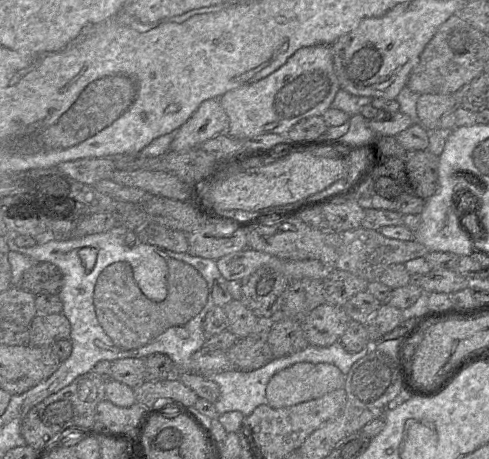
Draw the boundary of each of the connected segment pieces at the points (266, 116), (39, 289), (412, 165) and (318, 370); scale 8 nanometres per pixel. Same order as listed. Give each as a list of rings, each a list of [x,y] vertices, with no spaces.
[[[319,44],[298,49],[280,68],[270,75],[230,90],[218,99],[229,118],[226,133],[233,138],[248,138],[263,134],[285,135],[300,120],[322,115],[330,108],[339,90],[340,85],[333,67],[331,46]]]
[[[35,262],[22,276],[18,285],[32,294],[58,294],[62,287],[62,273],[50,262]]]
[[[429,150],[407,151],[404,162],[413,194],[423,200],[434,195],[439,185],[439,157]]]
[[[295,363],[278,373],[266,387],[266,404],[272,408],[291,407],[342,389],[346,375],[329,363]]]

